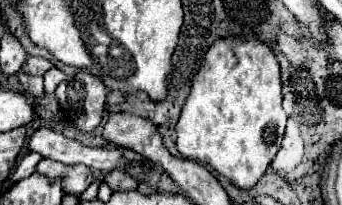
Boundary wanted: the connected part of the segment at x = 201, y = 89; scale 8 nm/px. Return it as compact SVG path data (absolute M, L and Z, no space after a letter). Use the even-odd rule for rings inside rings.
M228 36L218 38L200 60L200 68L192 78L192 88L186 104L182 106L180 120L176 122L176 146L184 158L196 160L200 164L212 166L218 174L232 180L238 188L252 188L268 164L274 160L280 150L284 128L286 128L286 112L282 108L282 82L280 82L280 64L274 52L260 38L240 38Z

